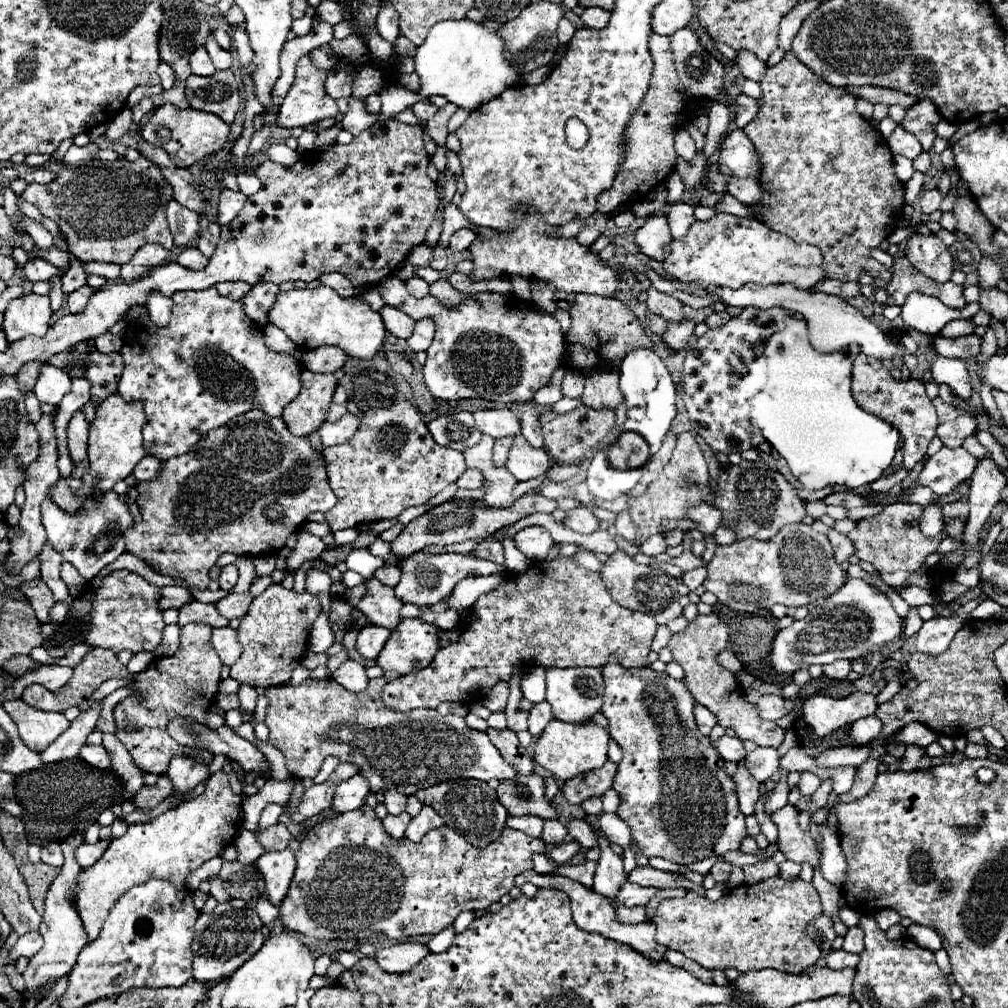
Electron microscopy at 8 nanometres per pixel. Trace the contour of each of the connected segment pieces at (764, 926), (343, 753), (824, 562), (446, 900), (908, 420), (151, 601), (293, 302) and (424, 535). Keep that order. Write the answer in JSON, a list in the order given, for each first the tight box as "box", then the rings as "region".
[{"box":[654,876,822,974],"region":[[[780,876],[752,886],[728,890],[716,902],[694,892],[684,898],[662,900],[654,924],[658,926],[658,944],[682,952],[704,968],[736,968],[738,972],[776,968],[780,972],[800,974],[822,956],[820,948],[804,934],[806,924],[822,914],[816,888],[804,880],[784,882]]]},{"box":[264,678,534,796],"region":[[[332,678],[304,680],[300,686],[271,686],[265,693],[269,700],[268,708],[266,708],[266,720],[264,720],[266,726],[270,728],[268,742],[274,744],[284,754],[287,769],[294,775],[294,778],[314,778],[318,774],[324,758],[336,756],[340,762],[358,766],[358,774],[368,780],[370,792],[398,788],[398,792],[402,792],[406,796],[414,796],[418,790],[446,782],[446,780],[476,778],[476,780],[488,782],[492,778],[510,780],[516,774],[528,776],[534,772],[534,762],[532,762],[530,754],[526,754],[526,748],[520,746],[520,742],[512,730],[488,728],[486,732],[478,732],[478,730],[468,728],[468,724],[464,722],[462,716],[452,716],[452,714],[440,716],[436,710],[428,710],[428,708],[398,712],[398,710],[386,708],[386,704],[382,702],[382,696],[380,696],[382,688],[384,688],[384,678],[370,680],[368,688],[360,694],[352,694],[352,692],[340,688],[340,684],[336,684]]]},{"box":[704,522,846,614],"region":[[[802,522],[784,526],[770,540],[746,538],[746,540],[738,540],[738,542],[730,544],[730,546],[718,546],[714,552],[714,558],[706,564],[706,570],[708,570],[708,576],[704,580],[704,588],[708,592],[716,594],[718,600],[722,604],[726,604],[728,608],[732,608],[736,612],[748,612],[748,614],[756,614],[758,610],[770,610],[774,604],[784,604],[788,608],[790,606],[792,608],[808,606],[808,604],[816,602],[818,598],[832,596],[846,582],[846,572],[834,560],[830,540],[824,534],[818,534],[816,530],[812,530],[812,526],[806,526]]]},{"box":[278,806,546,944],"region":[[[362,806],[314,826],[300,842],[292,884],[278,906],[280,920],[286,930],[294,930],[322,942],[352,940],[360,944],[372,934],[384,934],[390,940],[438,934],[452,926],[460,912],[486,910],[494,902],[500,902],[500,898],[512,890],[514,878],[532,868],[532,854],[544,852],[546,844],[540,838],[530,838],[524,832],[510,828],[504,828],[502,836],[486,848],[468,844],[450,826],[430,830],[418,844],[410,844],[406,838],[392,840],[386,832],[382,832],[382,824],[374,810]]]},{"box":[852,354,936,470],"region":[[[858,354],[852,366],[852,394],[860,408],[888,420],[900,430],[903,437],[903,466],[912,470],[918,462],[924,460],[927,448],[936,436],[936,410],[932,400],[924,392],[924,384],[920,380],[894,380],[890,370],[880,364],[878,358]]]},{"box":[86,570,166,654],"region":[[[118,570],[108,574],[102,588],[96,592],[96,600],[92,600],[92,624],[86,634],[86,642],[90,646],[108,648],[116,654],[122,650],[130,650],[134,654],[142,650],[156,650],[166,626],[162,620],[162,610],[158,608],[156,590],[156,586],[150,586],[134,572]]]},{"box":[270,286,386,360],"region":[[[318,286],[314,290],[294,288],[288,292],[280,292],[274,302],[274,308],[270,310],[270,324],[284,330],[284,334],[302,350],[314,350],[318,346],[338,346],[350,358],[360,358],[360,360],[372,360],[374,354],[382,348],[382,342],[386,336],[386,328],[378,312],[370,310],[370,306],[360,302],[358,298],[340,298],[332,288],[326,288],[326,286]]]},{"box":[392,492,554,558],"region":[[[528,492],[520,496],[512,506],[508,508],[480,508],[470,500],[460,500],[460,502],[446,502],[442,506],[436,506],[422,514],[420,518],[412,520],[406,524],[406,528],[400,532],[400,536],[392,542],[392,554],[406,558],[424,546],[450,546],[456,542],[466,542],[466,540],[482,540],[500,530],[502,526],[510,526],[518,522],[520,518],[534,514],[534,512],[554,512],[554,500],[548,500],[540,496],[538,492]]]}]

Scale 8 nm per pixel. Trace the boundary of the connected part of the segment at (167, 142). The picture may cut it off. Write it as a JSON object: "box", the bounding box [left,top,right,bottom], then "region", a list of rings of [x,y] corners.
{"box":[140,104,230,168],"region":[[[164,104],[164,106],[156,108],[152,118],[142,126],[140,134],[152,146],[164,148],[168,152],[170,160],[178,168],[188,168],[194,162],[202,160],[204,156],[208,156],[212,152],[218,152],[228,140],[230,126],[222,118],[218,118],[214,114],[208,114],[208,112],[202,112],[202,110],[194,110],[194,108],[186,108],[186,110],[180,108],[178,110],[172,104]]]}

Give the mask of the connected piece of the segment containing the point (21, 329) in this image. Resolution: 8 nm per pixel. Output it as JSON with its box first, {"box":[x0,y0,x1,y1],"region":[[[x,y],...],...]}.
{"box":[4,294,50,342],"region":[[[24,294],[14,298],[4,312],[4,326],[8,342],[16,342],[24,336],[44,336],[50,328],[50,298],[38,294]]]}

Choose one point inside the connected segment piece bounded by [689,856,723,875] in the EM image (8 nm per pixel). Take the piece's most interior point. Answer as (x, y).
(702, 867)

